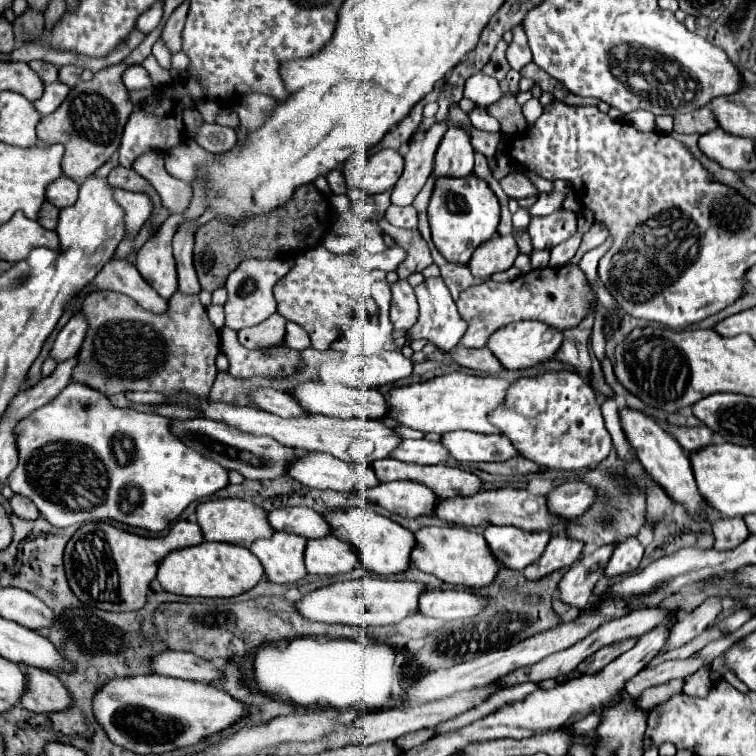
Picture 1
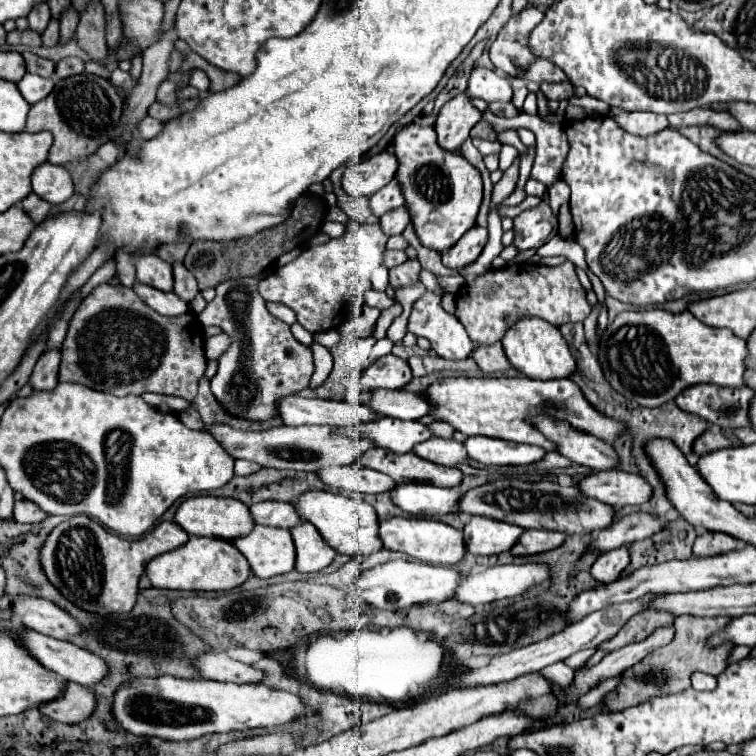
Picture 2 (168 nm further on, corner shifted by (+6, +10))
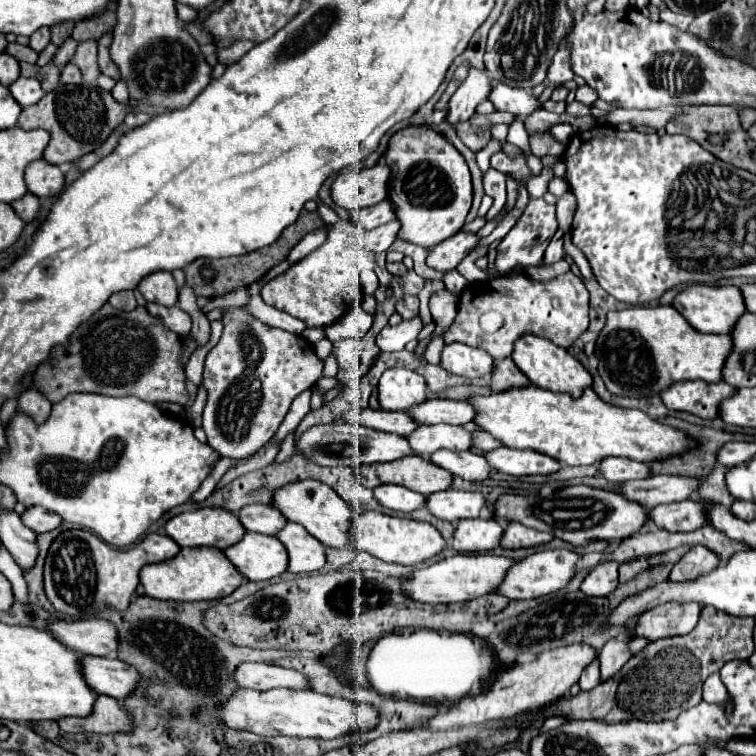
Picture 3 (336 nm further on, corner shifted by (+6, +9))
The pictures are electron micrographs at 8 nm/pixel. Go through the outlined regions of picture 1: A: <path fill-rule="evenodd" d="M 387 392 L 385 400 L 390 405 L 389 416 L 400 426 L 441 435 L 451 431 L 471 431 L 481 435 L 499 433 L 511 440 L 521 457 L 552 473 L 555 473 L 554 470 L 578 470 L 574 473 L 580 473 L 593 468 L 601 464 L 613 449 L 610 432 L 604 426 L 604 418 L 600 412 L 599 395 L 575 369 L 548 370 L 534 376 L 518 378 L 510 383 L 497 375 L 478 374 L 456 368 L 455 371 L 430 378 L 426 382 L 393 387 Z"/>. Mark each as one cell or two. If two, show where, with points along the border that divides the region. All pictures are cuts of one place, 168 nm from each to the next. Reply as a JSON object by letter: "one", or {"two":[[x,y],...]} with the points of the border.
{"A":{"two":[[511,383],[505,391],[502,402],[487,415],[487,419],[499,432]]}}

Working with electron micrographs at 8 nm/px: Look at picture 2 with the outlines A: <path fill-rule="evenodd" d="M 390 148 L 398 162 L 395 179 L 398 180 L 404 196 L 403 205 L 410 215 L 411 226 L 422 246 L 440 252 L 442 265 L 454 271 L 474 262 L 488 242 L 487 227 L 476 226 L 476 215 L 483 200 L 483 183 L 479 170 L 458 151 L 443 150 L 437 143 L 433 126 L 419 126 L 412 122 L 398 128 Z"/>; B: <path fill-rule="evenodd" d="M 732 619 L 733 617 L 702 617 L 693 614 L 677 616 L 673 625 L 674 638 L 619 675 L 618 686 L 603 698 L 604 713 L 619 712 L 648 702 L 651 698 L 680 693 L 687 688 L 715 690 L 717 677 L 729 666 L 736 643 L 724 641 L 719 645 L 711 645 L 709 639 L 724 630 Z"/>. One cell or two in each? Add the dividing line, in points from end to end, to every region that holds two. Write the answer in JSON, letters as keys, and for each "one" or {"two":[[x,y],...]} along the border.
{"A":{"two":[[475,225],[470,227],[448,249],[441,253]]},"B":{"two":[[716,677],[712,673],[701,670],[696,671],[690,677],[691,687]]}}

